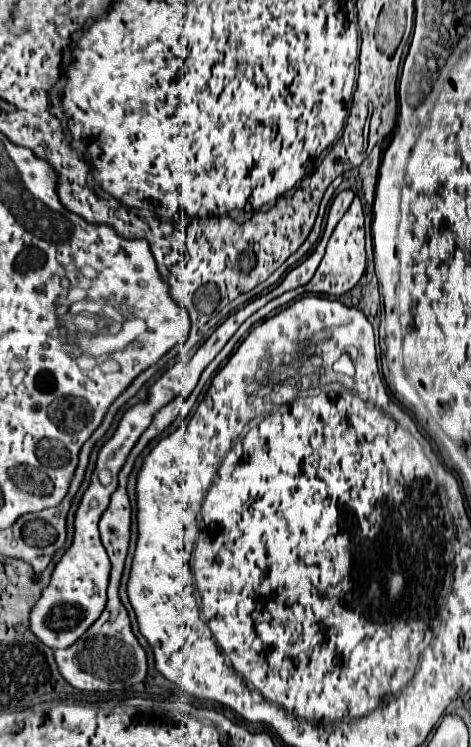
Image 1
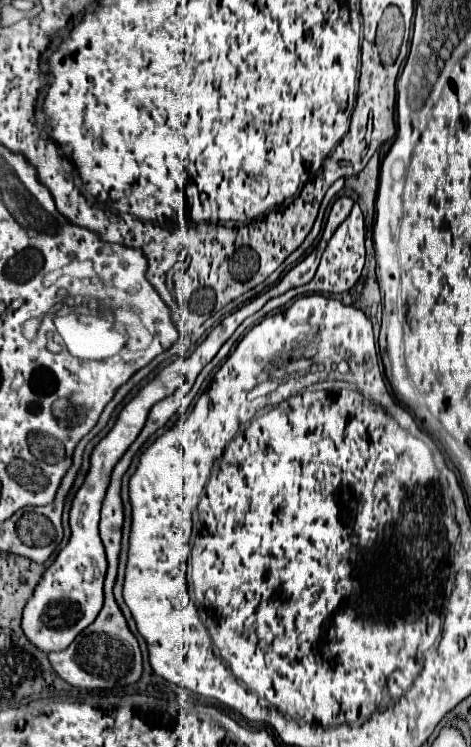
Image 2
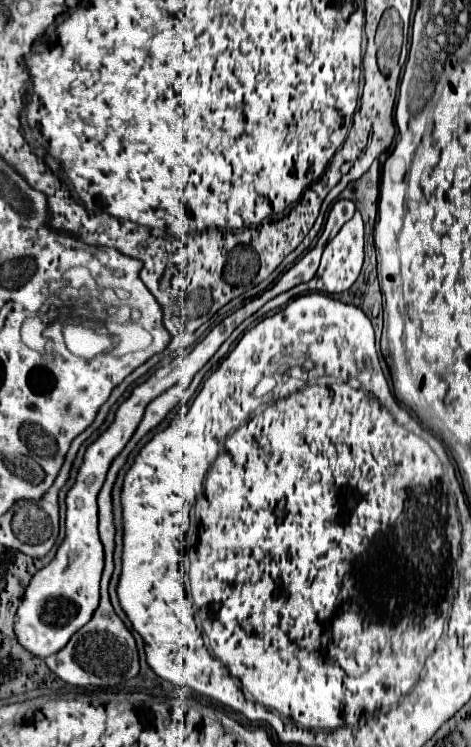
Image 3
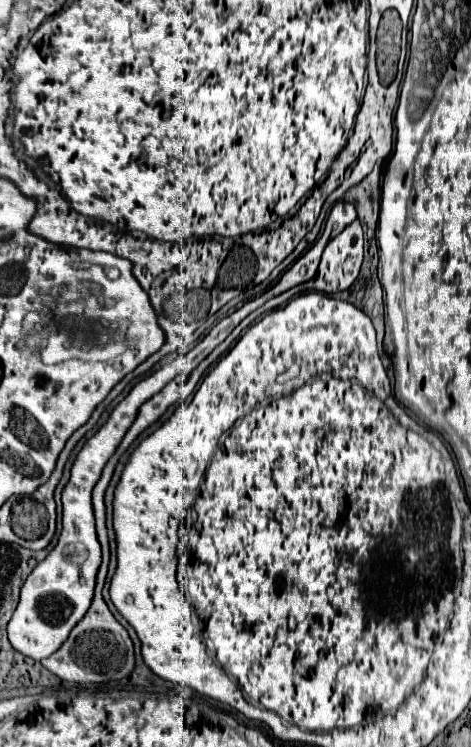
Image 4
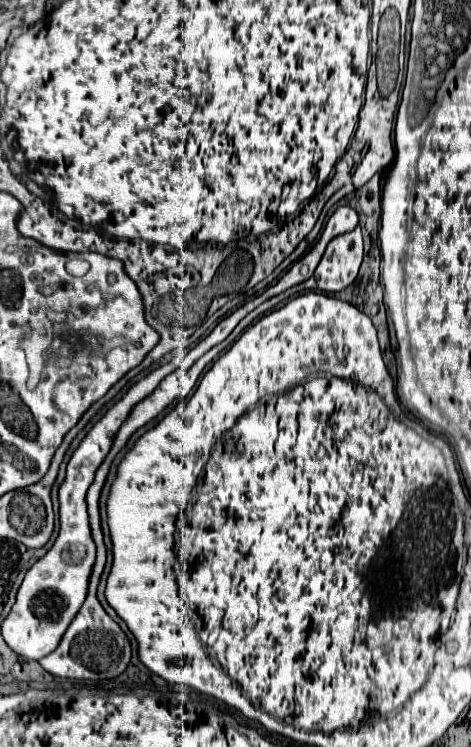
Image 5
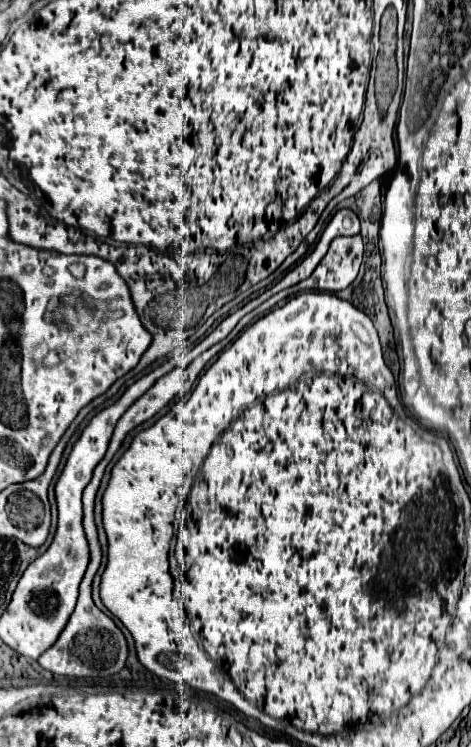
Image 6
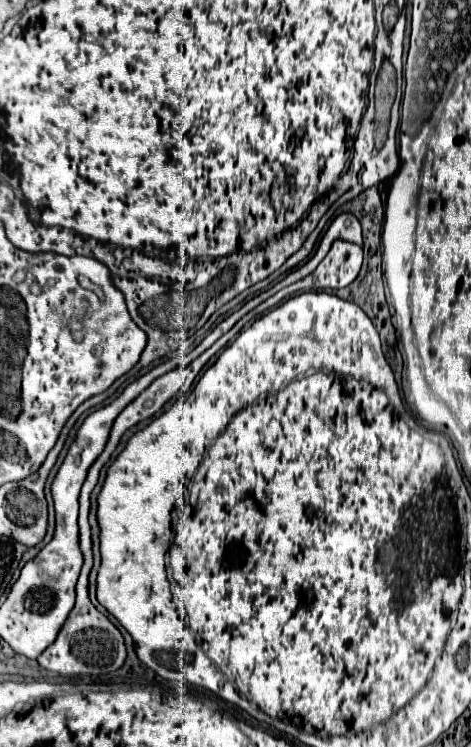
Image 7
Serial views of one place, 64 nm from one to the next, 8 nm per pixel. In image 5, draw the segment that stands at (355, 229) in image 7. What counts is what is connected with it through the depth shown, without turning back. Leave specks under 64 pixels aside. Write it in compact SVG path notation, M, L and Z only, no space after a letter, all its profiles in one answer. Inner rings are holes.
M340 206L336 208L336 212L330 216L326 228L324 228L324 234L322 234L322 242L328 244L332 238L336 238L338 234L344 234L344 232L350 232L354 230L358 224L358 214L356 210L352 210L350 206Z

